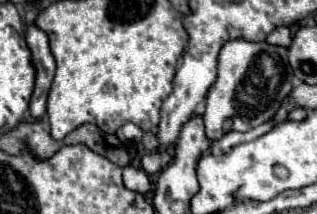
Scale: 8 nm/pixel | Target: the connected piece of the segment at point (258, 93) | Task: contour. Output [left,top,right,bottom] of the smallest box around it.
[204,38,292,140]

